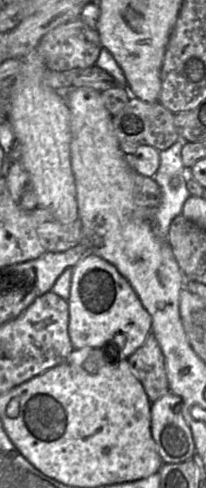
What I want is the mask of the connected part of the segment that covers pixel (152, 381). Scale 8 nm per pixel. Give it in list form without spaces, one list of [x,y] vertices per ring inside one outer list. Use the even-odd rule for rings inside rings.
[[[153,334],[128,357],[128,362],[151,403],[170,392],[165,357]]]

